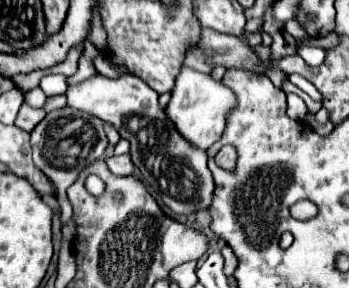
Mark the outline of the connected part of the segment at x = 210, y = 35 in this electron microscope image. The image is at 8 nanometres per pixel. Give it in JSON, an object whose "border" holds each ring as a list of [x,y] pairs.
{"border":[[[203,28],[203,36],[199,42],[201,48],[205,48],[211,66],[227,66],[227,68],[241,68],[255,74],[265,74],[277,88],[281,88],[281,82],[287,78],[281,70],[275,70],[267,62],[263,62],[253,48],[243,42],[237,36],[227,36],[209,28]]]}

